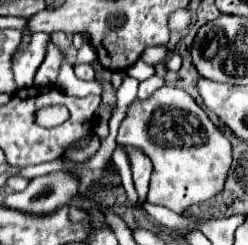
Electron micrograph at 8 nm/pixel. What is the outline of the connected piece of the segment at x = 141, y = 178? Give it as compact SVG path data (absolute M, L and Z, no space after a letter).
M124 147L124 151L126 151L128 161L130 161L132 181L134 181L134 187L136 187L138 202L144 203L148 192L150 173L152 173L152 163L142 151L136 151L136 147Z

